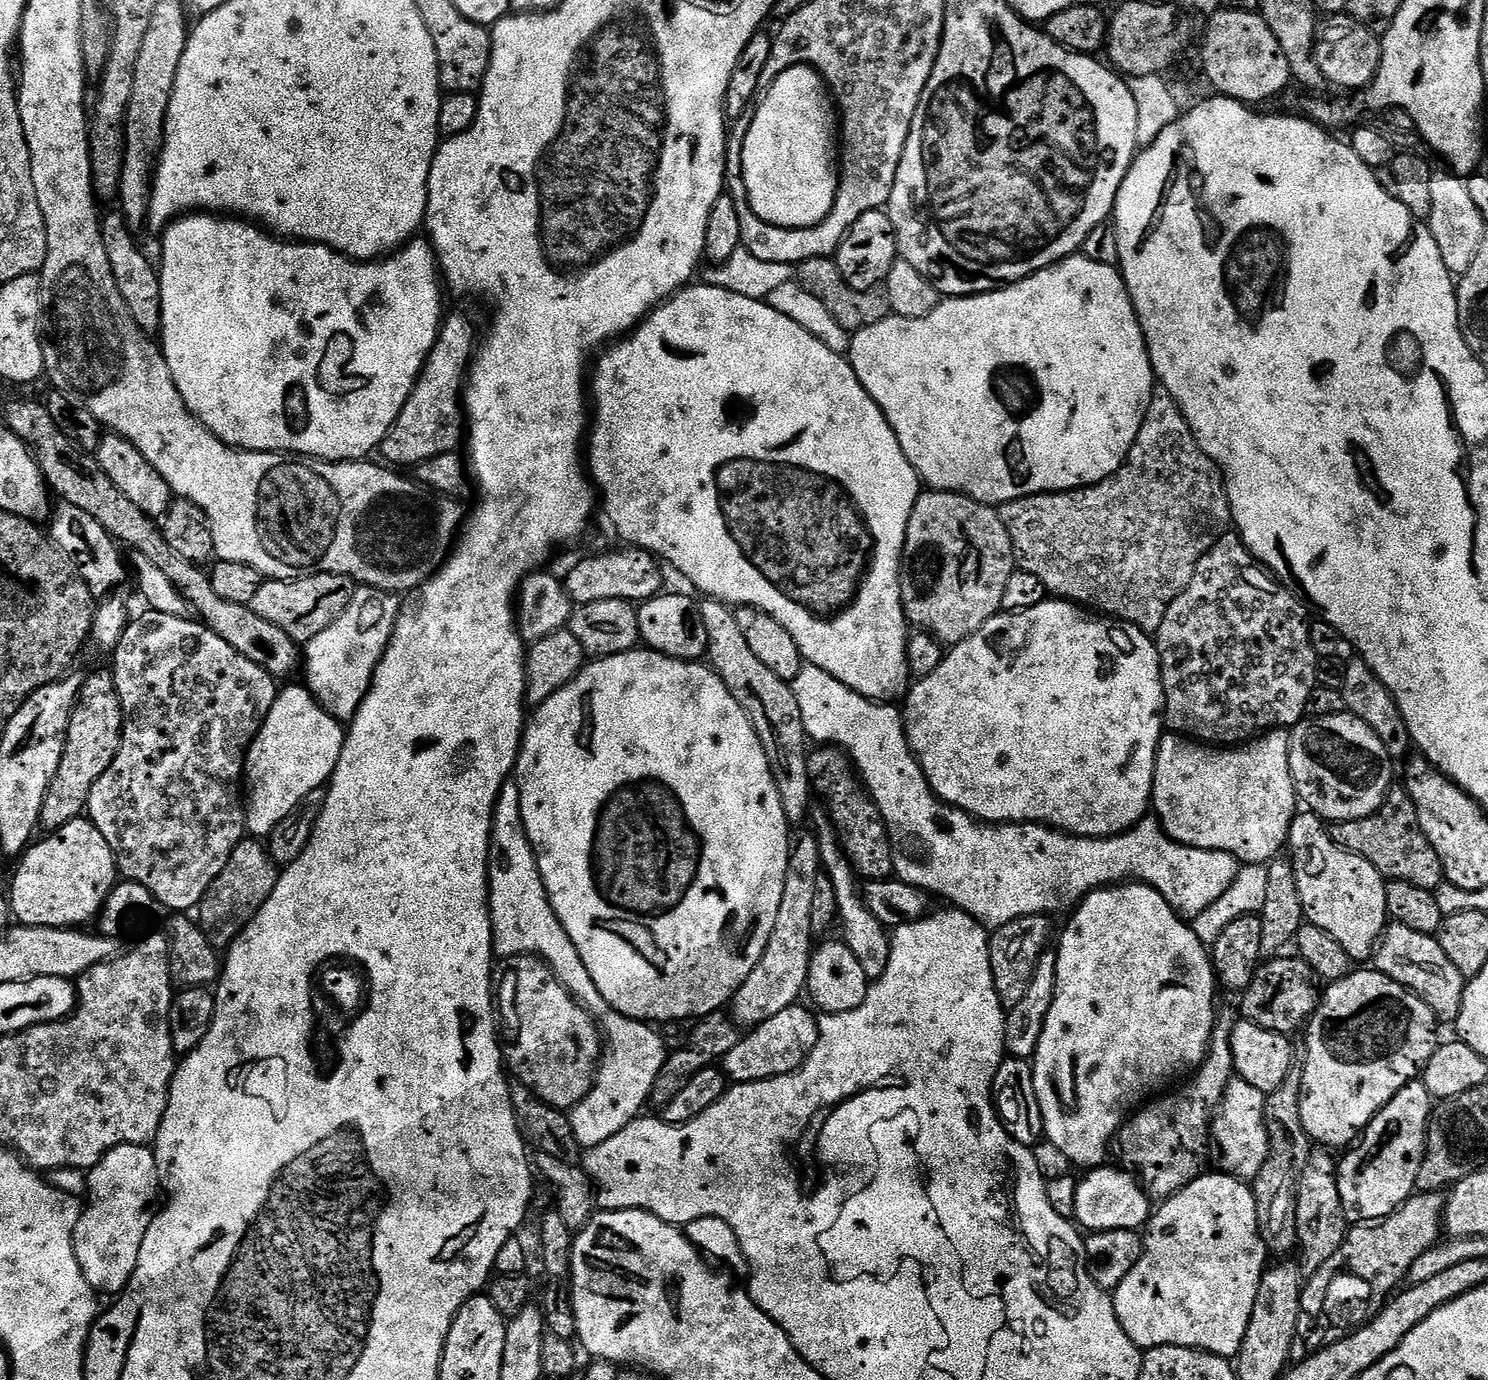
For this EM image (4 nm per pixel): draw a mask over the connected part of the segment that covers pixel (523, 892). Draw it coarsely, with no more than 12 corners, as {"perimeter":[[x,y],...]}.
{"perimeter":[[515,779],[488,847],[492,946],[539,956],[606,1041],[581,1149],[638,1119],[665,1037],[602,998],[546,894]]}

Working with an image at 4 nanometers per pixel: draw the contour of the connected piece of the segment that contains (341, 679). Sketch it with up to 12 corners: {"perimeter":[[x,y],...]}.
{"perimeter":[[357,587],[302,652],[303,683],[351,722],[396,625],[391,592]]}

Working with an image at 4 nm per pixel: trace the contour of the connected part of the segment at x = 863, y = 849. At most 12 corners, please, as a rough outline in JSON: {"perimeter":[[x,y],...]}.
{"perimeter":[[813,747],[808,773],[865,881],[889,879],[894,840],[848,753]]}

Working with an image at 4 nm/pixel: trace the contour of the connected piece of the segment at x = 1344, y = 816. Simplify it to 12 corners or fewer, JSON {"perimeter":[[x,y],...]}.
{"perimeter":[[1345,710],[1291,729],[1299,803],[1374,814],[1393,787],[1382,738]]}

